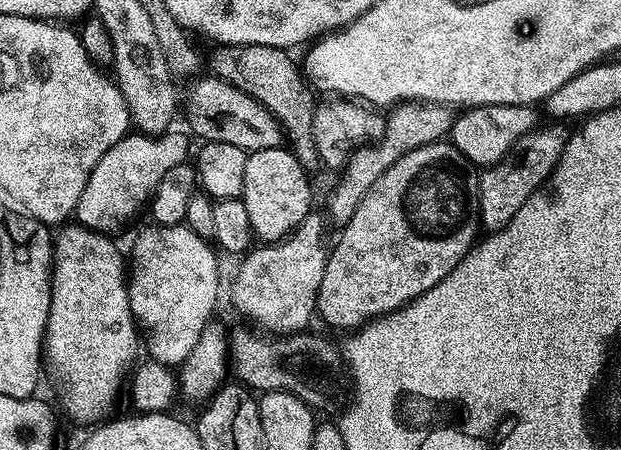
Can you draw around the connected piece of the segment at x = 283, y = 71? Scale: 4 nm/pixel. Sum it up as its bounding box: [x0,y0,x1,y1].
[211,44,320,172]

